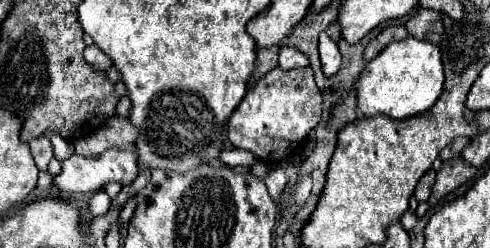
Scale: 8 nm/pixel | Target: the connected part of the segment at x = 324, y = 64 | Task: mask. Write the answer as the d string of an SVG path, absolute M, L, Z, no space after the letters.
M319 35L319 55L321 55L321 69L327 77L335 75L341 67L341 53L337 49L337 43L327 35Z

